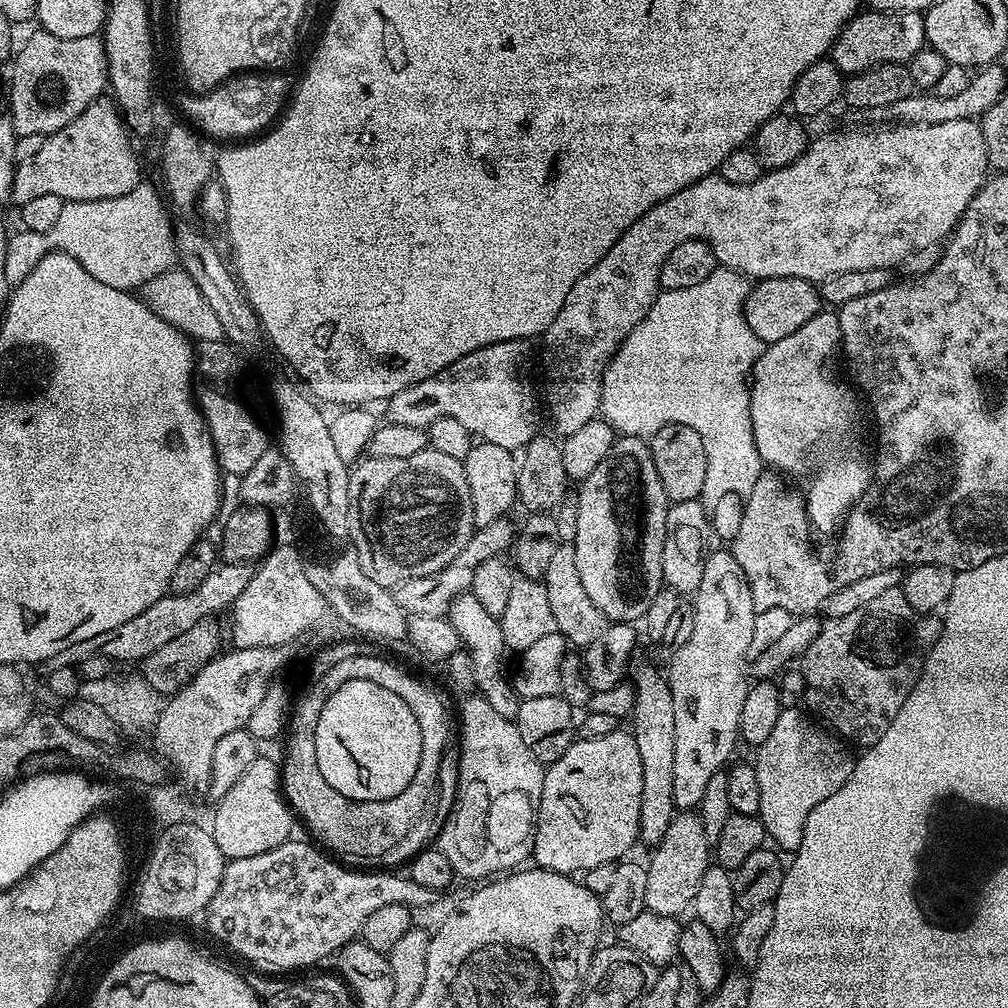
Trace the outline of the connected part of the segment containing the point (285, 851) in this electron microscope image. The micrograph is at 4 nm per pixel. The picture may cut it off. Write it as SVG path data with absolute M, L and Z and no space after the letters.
M297 838L288 839L282 846L274 846L274 850L266 850L266 854L254 854L251 858L238 858L228 860L224 865L224 873L220 884L216 887L216 893L210 898L208 907L203 913L202 920L208 923L208 932L216 940L221 940L232 952L237 952L244 960L250 963L264 974L280 974L276 972L288 972L291 968L308 968L327 956L335 957L345 944L351 944L353 940L361 935L366 918L374 914L374 910L382 910L382 906L406 906L410 910L424 908L438 900L437 893L418 886L418 882L408 879L407 875L395 876L392 870L353 870L343 863L337 862L331 855L325 854L315 843Z

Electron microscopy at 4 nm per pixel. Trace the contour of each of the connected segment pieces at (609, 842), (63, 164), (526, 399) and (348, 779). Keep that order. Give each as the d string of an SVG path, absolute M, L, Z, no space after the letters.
M617 730L606 734L602 738L590 738L589 740L573 739L571 746L554 763L547 765L544 774L544 785L540 795L540 811L536 814L536 837L532 847L531 859L535 867L545 868L551 872L562 872L565 874L583 874L589 872L594 866L603 864L616 864L623 861L628 851L640 840L640 815L642 814L642 758L638 755L638 746L634 742L631 731Z
M108 98L95 100L74 122L44 137L42 150L32 160L17 163L11 203L19 206L41 194L58 194L65 202L105 200L130 194L130 190L142 183L140 160L132 149L131 138L115 103Z
M507 340L480 347L451 363L428 379L408 387L387 401L387 421L391 424L427 428L440 417L458 418L458 422L487 444L513 452L523 449L537 435L538 392L528 370L534 352L525 340Z
M355 680L338 686L330 693L317 728L318 767L329 786L346 799L392 799L401 794L414 777L422 755L422 733L414 718L411 704L402 702L398 694L390 694L386 686L374 686L374 682Z

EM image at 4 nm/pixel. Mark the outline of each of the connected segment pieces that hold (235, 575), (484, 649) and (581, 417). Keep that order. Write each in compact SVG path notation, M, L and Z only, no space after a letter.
M232 563L220 564L212 569L206 576L205 581L198 586L197 590L179 593L166 594L153 606L130 618L127 622L122 622L119 626L114 626L105 633L96 634L93 638L85 641L74 642L71 646L66 646L63 650L58 650L57 654L43 659L38 665L35 665L34 672L40 675L40 678L47 678L57 670L79 667L86 658L100 656L115 663L119 662L142 662L146 657L158 650L159 647L166 645L173 638L178 638L183 631L190 630L196 622L209 619L217 615L218 610L229 609L238 595L242 594L246 586L249 585L250 578L255 572L253 563Z
M470 590L454 598L454 602L448 607L446 618L454 626L459 643L472 663L475 691L484 696L492 709L497 714L502 714L502 718L515 721L521 699L513 689L509 673L504 673L503 660L504 656L506 657L506 649L499 619L490 615Z
M959 120L958 122L941 122L938 126L893 123L891 126L884 127L888 128L852 128L849 132L828 132L825 136L818 137L817 140L815 137L809 143L808 150L802 154L802 158L798 158L785 168L765 171L764 175L758 178L758 182L746 186L734 186L718 174L713 174L678 190L678 194L670 194L670 198L666 198L658 206L646 210L646 214L642 214L642 218L638 218L638 222L634 222L634 226L630 226L630 230L626 230L626 234L622 234L622 238L618 238L618 242L614 242L614 246L610 246L610 250L600 259L596 267L591 268L586 274L582 274L582 278L578 278L578 282L574 282L574 290L570 290L570 294L566 294L566 302L562 302L562 310L558 310L558 318L554 318L554 322L550 322L550 326L544 331L542 337L544 349L538 352L538 360L544 363L544 372L548 375L548 381L544 384L544 392L542 388L542 404L545 409L548 407L548 416L552 419L553 426L560 431L559 435L566 437L574 434L574 430L586 426L586 422L595 420L600 416L600 399L604 389L606 366L612 360L612 355L616 353L616 349L630 334L630 330L634 330L634 326L638 326L638 322L642 322L642 318L648 315L648 307L656 301L656 297L661 291L660 271L662 266L666 262L666 258L682 242L690 242L691 240L706 242L710 246L710 250L714 250L717 265L741 272L745 278L751 278L756 282L770 278L802 278L803 280L819 282L826 279L830 274L842 274L846 270L874 270L875 268L892 270L895 269L895 264L910 259L915 252L924 252L927 248L934 247L936 243L939 245L941 242L947 241L953 228L962 218L966 206L970 206L974 194L978 194L978 190L990 175L990 165L986 154L986 138L982 138L979 123L976 120Z

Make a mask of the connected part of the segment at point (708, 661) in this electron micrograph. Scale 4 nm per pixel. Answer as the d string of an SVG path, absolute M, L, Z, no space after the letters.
M731 551L716 552L713 556L711 553L707 557L702 582L694 593L692 609L694 630L689 640L670 658L669 664L672 665L666 668L670 694L674 694L674 802L680 810L699 809L710 778L714 778L714 774L721 772L733 759L732 751L740 740L742 702L746 702L750 687L750 680L744 677L744 664L750 637L754 634L757 612L754 610L746 574L742 574L742 566L738 566Z

